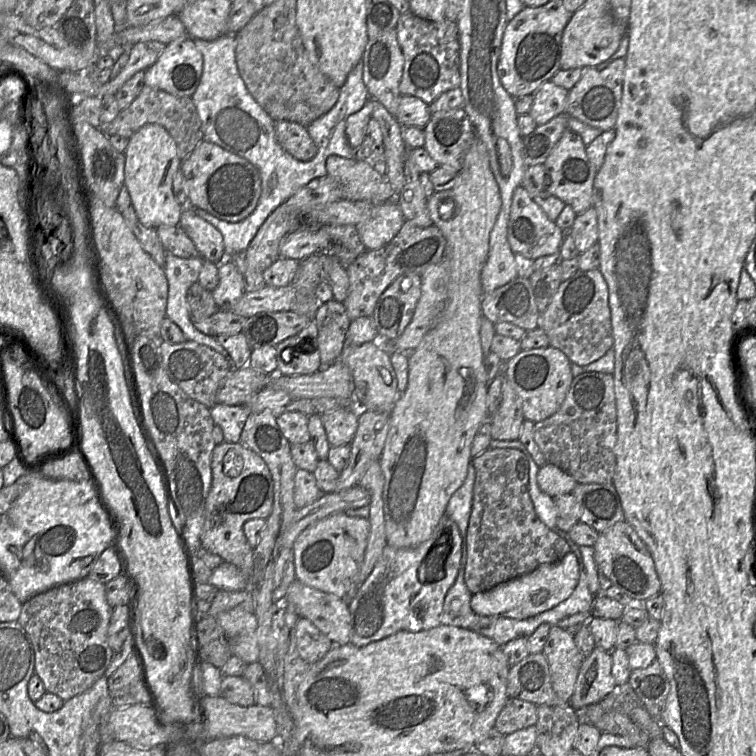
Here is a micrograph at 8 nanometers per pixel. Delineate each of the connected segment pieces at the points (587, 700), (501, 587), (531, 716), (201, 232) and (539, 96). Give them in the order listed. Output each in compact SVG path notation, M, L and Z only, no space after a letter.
M599 647L584 658L570 699L575 710L595 704L619 689L612 676L612 664L611 652Z
M573 552L560 561L542 564L525 575L501 583L491 590L472 595L471 608L481 616L526 619L548 611L566 600L579 582L579 563Z
M509 698L499 713L495 728L502 735L509 735L537 723L537 706L529 701Z
M194 209L181 212L179 226L193 241L204 260L220 264L227 259L222 234L213 225L200 218Z
M551 81L544 82L533 94L534 100L529 116L537 125L543 125L564 113L568 91Z

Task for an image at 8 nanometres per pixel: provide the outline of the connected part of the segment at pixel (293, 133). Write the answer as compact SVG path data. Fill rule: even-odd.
M275 121L275 135L280 146L299 161L310 161L317 153L307 128L298 123Z

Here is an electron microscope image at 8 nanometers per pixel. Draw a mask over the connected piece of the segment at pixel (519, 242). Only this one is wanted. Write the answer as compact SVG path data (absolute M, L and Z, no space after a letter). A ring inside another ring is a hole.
M521 186L515 188L512 196L507 239L513 253L535 260L538 257L560 251L565 232L535 203L533 197Z

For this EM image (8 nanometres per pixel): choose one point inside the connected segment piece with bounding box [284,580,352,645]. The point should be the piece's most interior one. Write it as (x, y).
(328, 612)

